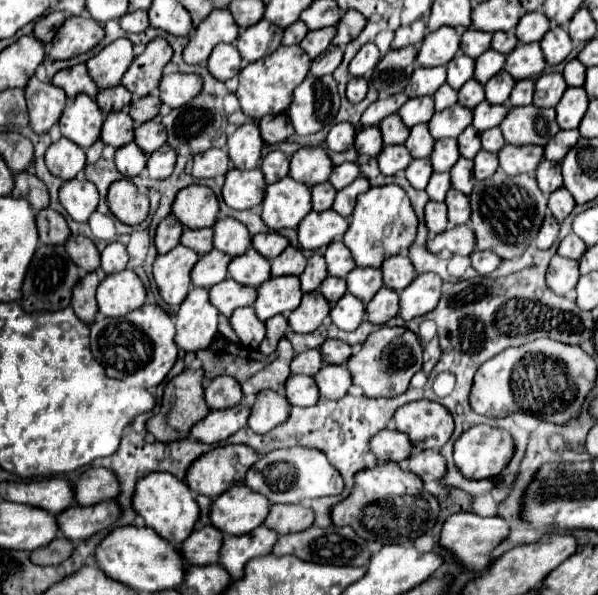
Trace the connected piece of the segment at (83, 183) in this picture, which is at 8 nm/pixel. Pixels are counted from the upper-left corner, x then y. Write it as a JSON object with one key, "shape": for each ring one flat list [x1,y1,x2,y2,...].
{"shape":[[73,178,69,182,63,182,59,190,59,200,75,222,87,222,89,216,97,210,99,192,89,180]]}

